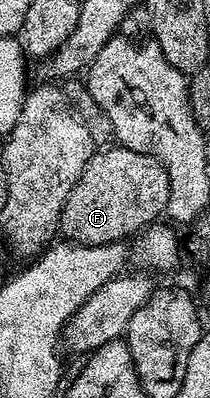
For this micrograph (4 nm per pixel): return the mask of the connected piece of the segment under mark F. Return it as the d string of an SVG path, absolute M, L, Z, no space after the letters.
M113 144L94 152L83 168L83 176L79 176L75 188L71 188L71 196L67 196L61 210L59 230L78 246L125 242L144 231L146 226L156 223L160 219L157 217L165 214L168 202L169 177L163 164L143 152Z

